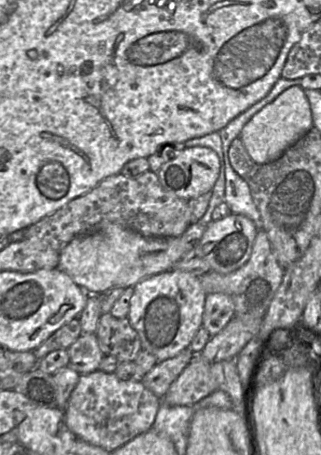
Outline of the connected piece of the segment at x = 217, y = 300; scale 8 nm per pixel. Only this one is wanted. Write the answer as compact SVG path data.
M223 293L207 294L203 313L204 327L211 337L218 334L234 317L234 302Z

